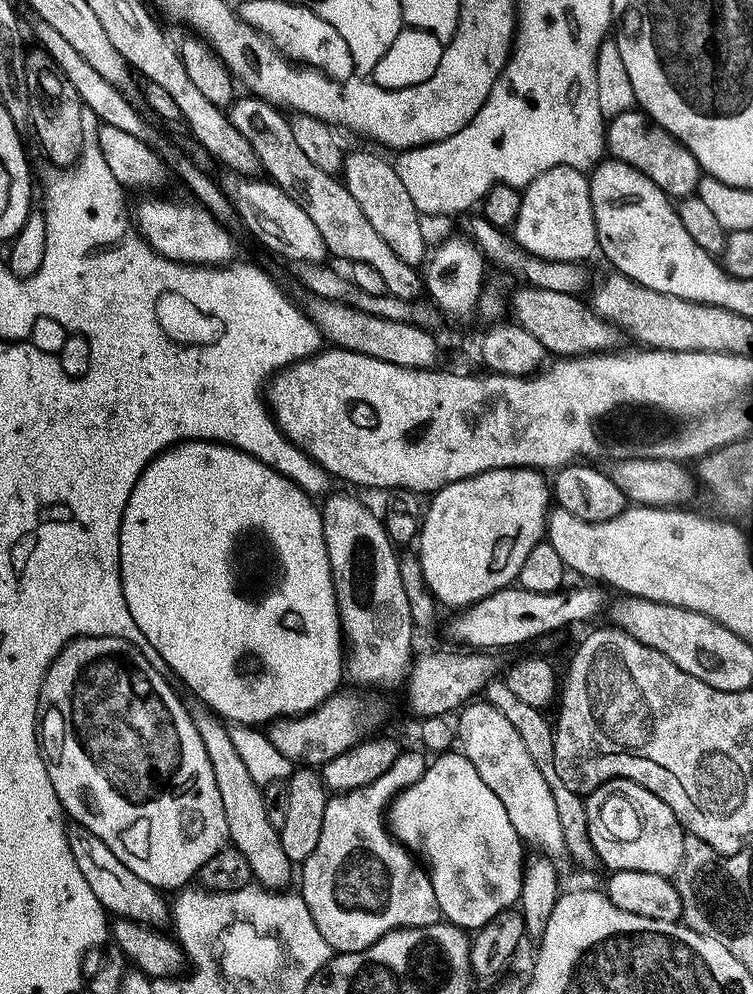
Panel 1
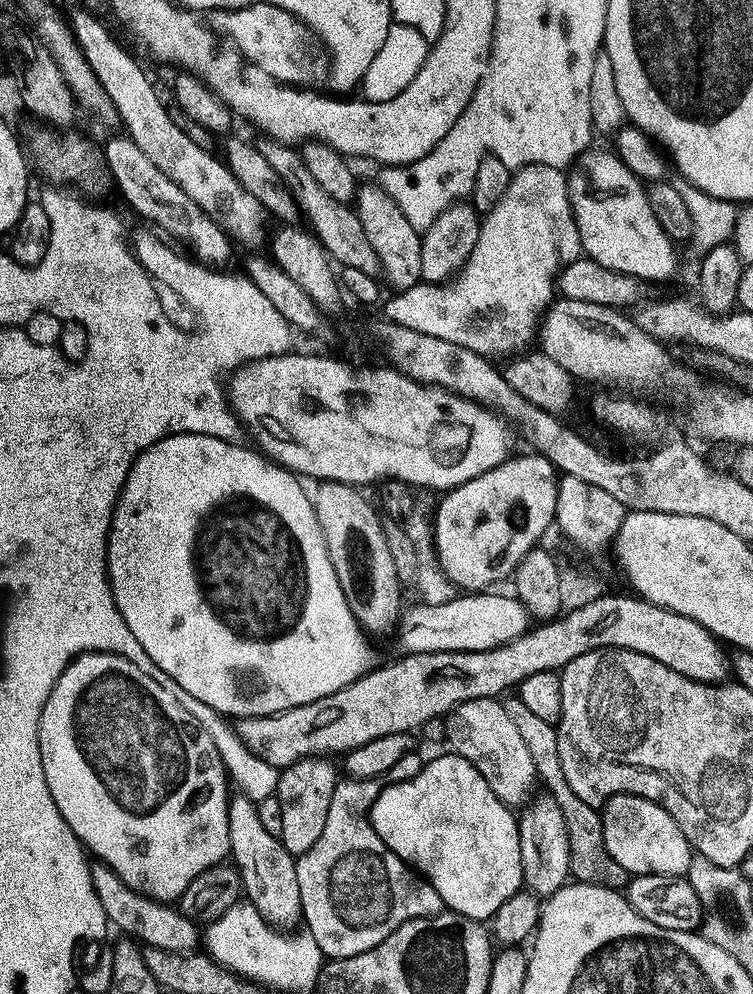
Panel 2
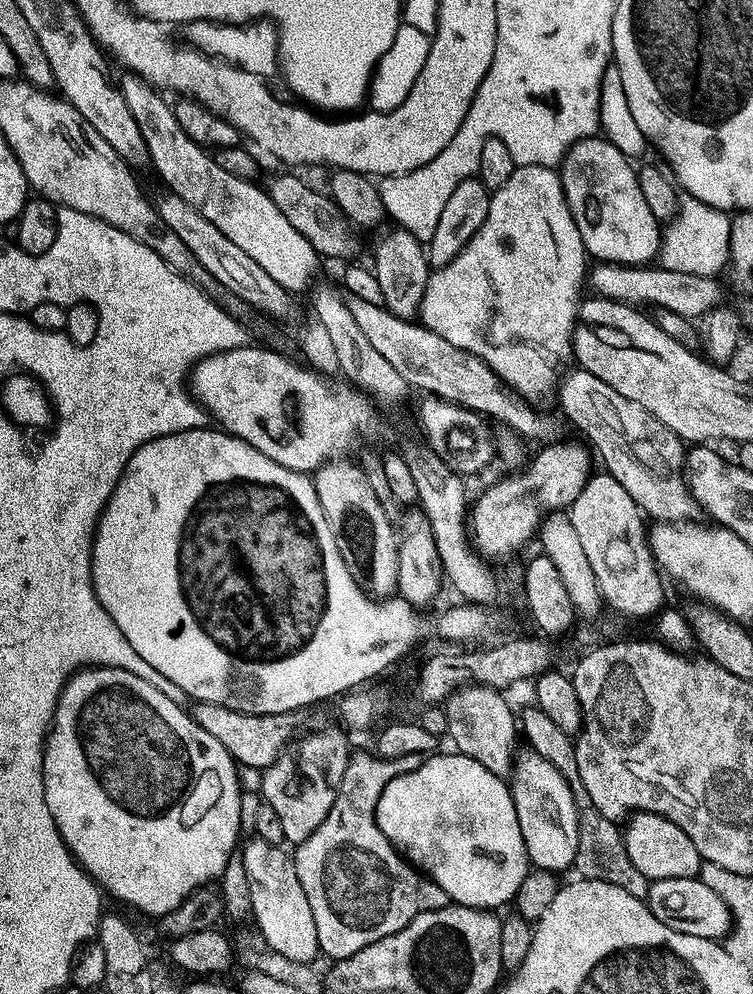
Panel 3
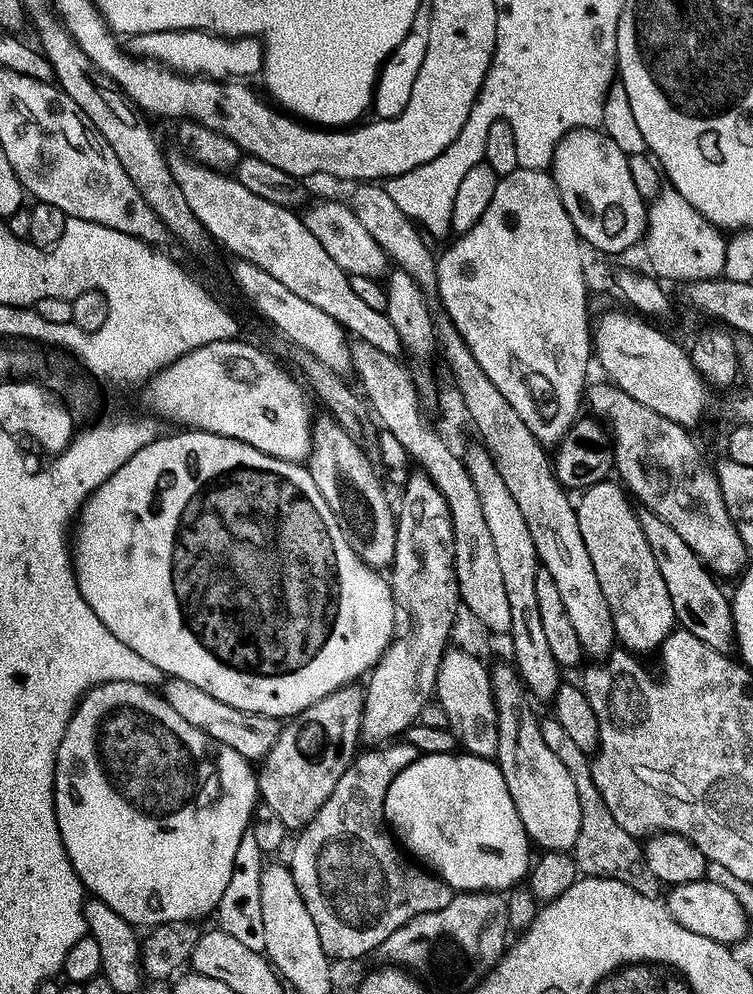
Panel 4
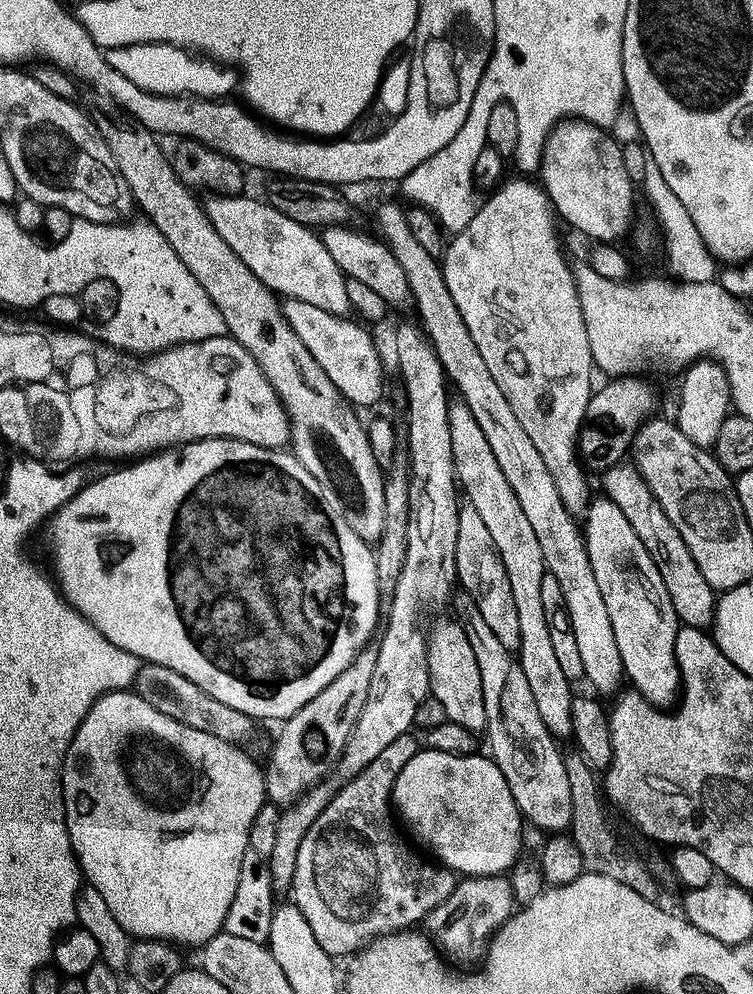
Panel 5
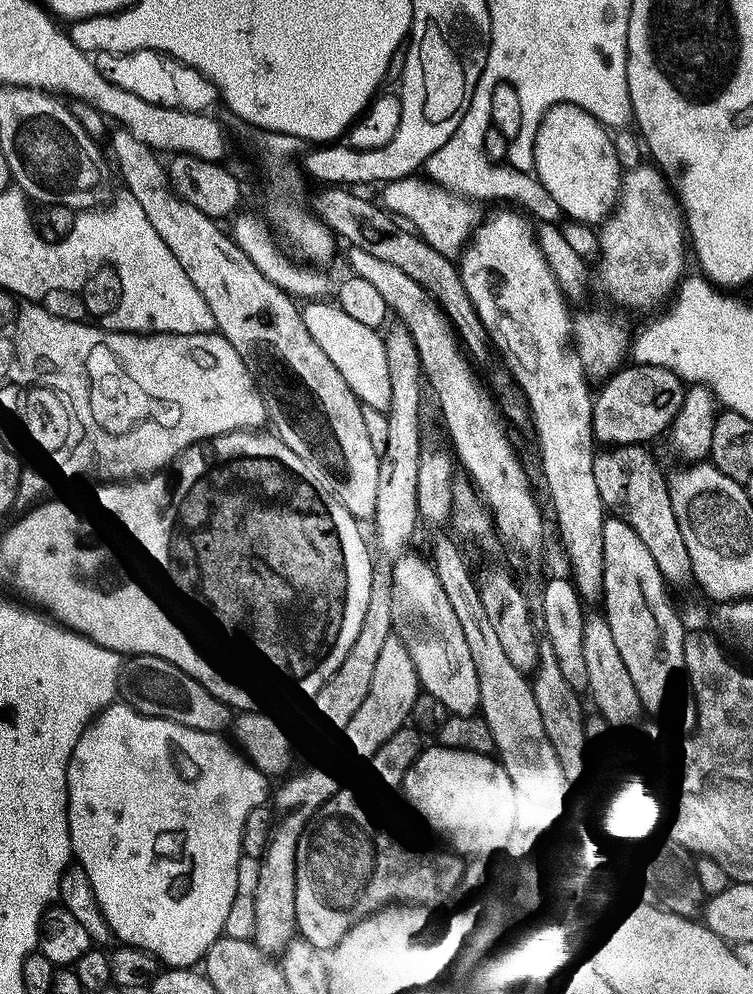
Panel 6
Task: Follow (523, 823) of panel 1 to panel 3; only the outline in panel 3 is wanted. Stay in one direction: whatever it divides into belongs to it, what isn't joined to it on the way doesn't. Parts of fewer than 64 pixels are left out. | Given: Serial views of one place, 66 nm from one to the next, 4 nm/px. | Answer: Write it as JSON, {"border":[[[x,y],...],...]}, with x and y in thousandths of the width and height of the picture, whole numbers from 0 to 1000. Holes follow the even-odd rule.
{"border":[[[618,687],[607,691],[594,704],[588,705],[592,726],[595,727],[594,743],[612,761],[629,763],[629,767],[640,767],[645,775],[669,783],[680,776],[683,758],[687,756],[688,724],[680,720],[680,712],[668,704],[660,693],[644,688]]]}

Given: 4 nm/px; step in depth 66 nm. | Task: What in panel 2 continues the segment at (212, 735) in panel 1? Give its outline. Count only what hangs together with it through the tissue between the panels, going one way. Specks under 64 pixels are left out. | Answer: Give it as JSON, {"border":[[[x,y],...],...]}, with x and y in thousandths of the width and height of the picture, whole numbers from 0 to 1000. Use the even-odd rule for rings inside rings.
{"border":[[[313,799],[303,806],[303,855],[317,877],[323,900],[357,930],[377,936],[400,925],[401,899],[396,891],[394,862],[382,858],[372,843],[355,838],[344,827],[341,808]]]}

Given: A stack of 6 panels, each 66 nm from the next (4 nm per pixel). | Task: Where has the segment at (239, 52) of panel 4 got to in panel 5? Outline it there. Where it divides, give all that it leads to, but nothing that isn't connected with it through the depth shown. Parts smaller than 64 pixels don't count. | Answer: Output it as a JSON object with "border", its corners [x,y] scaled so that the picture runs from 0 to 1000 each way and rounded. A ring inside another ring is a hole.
{"border":[[[181,43],[139,51],[142,64],[150,66],[163,77],[203,96],[251,96],[264,100],[296,100],[304,98],[317,86],[317,73],[280,57],[234,47],[226,43]]]}

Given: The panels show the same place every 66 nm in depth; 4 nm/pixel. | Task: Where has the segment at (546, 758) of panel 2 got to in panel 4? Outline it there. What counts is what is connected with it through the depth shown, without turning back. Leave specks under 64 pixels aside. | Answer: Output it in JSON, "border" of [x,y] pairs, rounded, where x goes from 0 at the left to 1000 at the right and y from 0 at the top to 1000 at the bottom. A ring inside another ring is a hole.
{"border":[[[736,722],[726,723],[717,724],[720,743],[725,746],[725,751],[730,751],[730,755],[736,755],[736,759],[741,759],[741,767],[746,767],[752,775],[757,775],[757,783],[762,783],[762,795],[768,795],[768,811],[773,813],[773,825],[772,830],[768,831],[768,843],[762,854],[766,874],[777,882],[798,881],[806,885],[819,885],[847,895],[847,899],[858,903],[873,904],[879,897],[876,884],[869,879],[869,875],[863,875],[851,846],[831,835],[826,835],[826,831],[815,827],[815,819],[805,815],[805,807],[799,807],[799,801],[789,791],[782,758],[772,755],[753,740],[746,726]]]}

